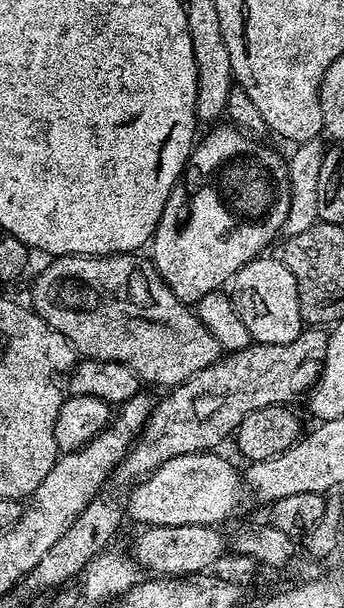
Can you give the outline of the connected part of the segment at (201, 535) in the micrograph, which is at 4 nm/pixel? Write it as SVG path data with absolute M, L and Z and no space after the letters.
M178 524L177 526L150 526L141 529L141 534L136 538L136 550L134 557L145 571L150 571L156 576L179 576L187 574L202 574L213 569L215 562L226 554L230 542L223 538L221 532L215 526L203 526L202 524Z

